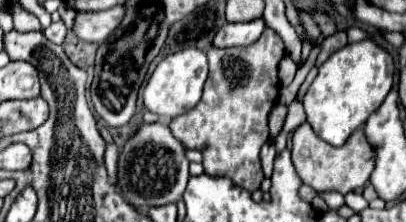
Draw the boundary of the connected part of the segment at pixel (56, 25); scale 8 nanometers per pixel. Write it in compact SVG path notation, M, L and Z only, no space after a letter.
M58 20L58 22L52 22L52 24L44 30L44 36L46 36L50 42L54 42L54 44L62 44L64 38L66 38L66 32L68 32L66 24L64 24L62 20Z

